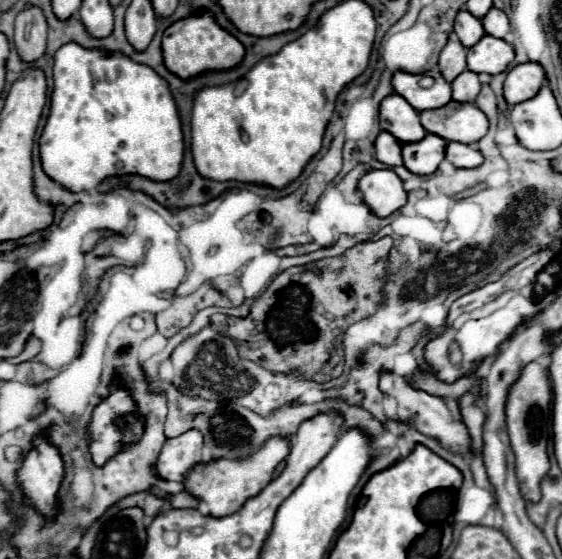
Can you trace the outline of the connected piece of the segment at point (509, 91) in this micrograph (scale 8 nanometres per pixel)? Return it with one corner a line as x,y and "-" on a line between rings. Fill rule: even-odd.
526,62
512,68
504,82
504,98
510,106
530,100
546,82
544,68
538,62

